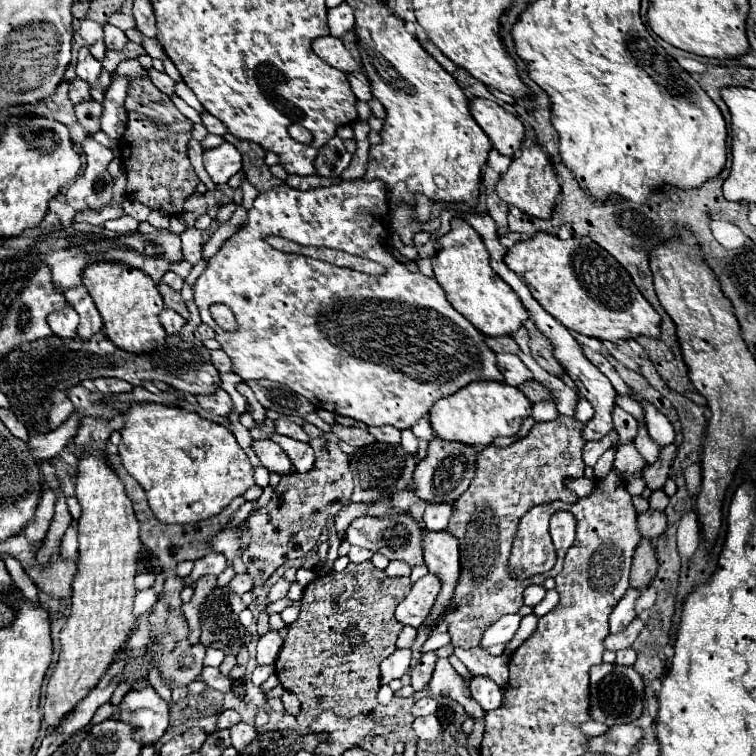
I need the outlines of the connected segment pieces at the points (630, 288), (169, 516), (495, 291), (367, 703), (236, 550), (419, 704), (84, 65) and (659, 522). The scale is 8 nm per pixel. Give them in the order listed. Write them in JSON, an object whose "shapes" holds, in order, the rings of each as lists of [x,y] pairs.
{"shapes":[[[[539,231],[531,239],[517,241],[513,247],[509,247],[505,263],[529,285],[531,295],[541,303],[541,307],[547,313],[551,313],[557,321],[561,321],[569,331],[611,343],[635,339],[637,335],[651,335],[651,337],[659,335],[659,313],[641,295],[641,291],[637,289],[625,267],[589,237],[559,239],[557,235]]],[[[133,405],[125,413],[119,457],[127,473],[145,489],[149,507],[161,523],[195,523],[215,517],[231,499],[255,485],[253,465],[233,433],[181,407]]],[[[453,217],[451,231],[439,239],[433,259],[433,273],[437,283],[445,289],[451,305],[485,335],[511,335],[521,327],[523,321],[529,319],[527,309],[515,291],[491,269],[489,253],[477,231],[461,217]]],[[[369,561],[349,563],[343,571],[325,573],[305,587],[301,613],[287,627],[287,637],[275,661],[279,683],[301,701],[299,725],[309,727],[321,711],[333,711],[339,717],[357,717],[375,709],[375,695],[381,687],[381,655],[393,653],[395,647],[381,643],[381,631],[373,627],[373,619],[369,619],[365,607],[385,587],[389,587],[389,579]]],[[[229,527],[229,529],[223,529],[221,533],[217,533],[213,539],[211,539],[211,547],[213,551],[221,551],[227,561],[233,563],[233,569],[235,573],[243,573],[245,567],[241,563],[241,535],[243,535],[243,527]]],[[[421,697],[413,703],[411,707],[411,713],[415,717],[421,717],[421,715],[429,715],[429,713],[435,713],[437,711],[437,701],[433,697]]],[[[79,49],[75,73],[77,73],[77,77],[81,77],[83,81],[87,81],[91,87],[95,87],[95,85],[99,83],[99,75],[101,75],[101,63],[91,57],[89,49]]],[[[645,511],[639,515],[637,519],[637,529],[641,533],[643,539],[649,539],[651,543],[655,543],[655,539],[665,531],[667,527],[667,521],[665,521],[665,515],[661,511]]]]}

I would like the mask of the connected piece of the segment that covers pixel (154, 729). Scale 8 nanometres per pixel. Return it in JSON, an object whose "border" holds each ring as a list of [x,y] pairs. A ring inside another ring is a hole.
{"border":[[[153,687],[129,691],[121,701],[121,721],[135,727],[135,741],[143,745],[155,745],[169,727],[169,707]]]}

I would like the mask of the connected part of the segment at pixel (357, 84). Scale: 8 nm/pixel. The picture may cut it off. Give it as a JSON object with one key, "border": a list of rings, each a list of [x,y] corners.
{"border":[[[349,75],[347,79],[349,79],[349,85],[351,85],[353,95],[357,97],[357,101],[371,101],[371,99],[373,99],[373,95],[371,95],[371,91],[369,91],[369,85],[367,85],[365,81],[359,81],[359,79],[353,77],[353,75]]]}

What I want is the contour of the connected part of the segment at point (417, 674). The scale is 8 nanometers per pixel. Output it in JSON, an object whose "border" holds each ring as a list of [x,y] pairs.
{"border":[[[429,651],[425,655],[421,655],[419,663],[415,667],[411,667],[411,685],[415,691],[421,691],[425,689],[425,683],[429,683],[431,675],[433,675],[433,667],[435,667],[435,661],[437,661],[437,655],[435,651]]]}

